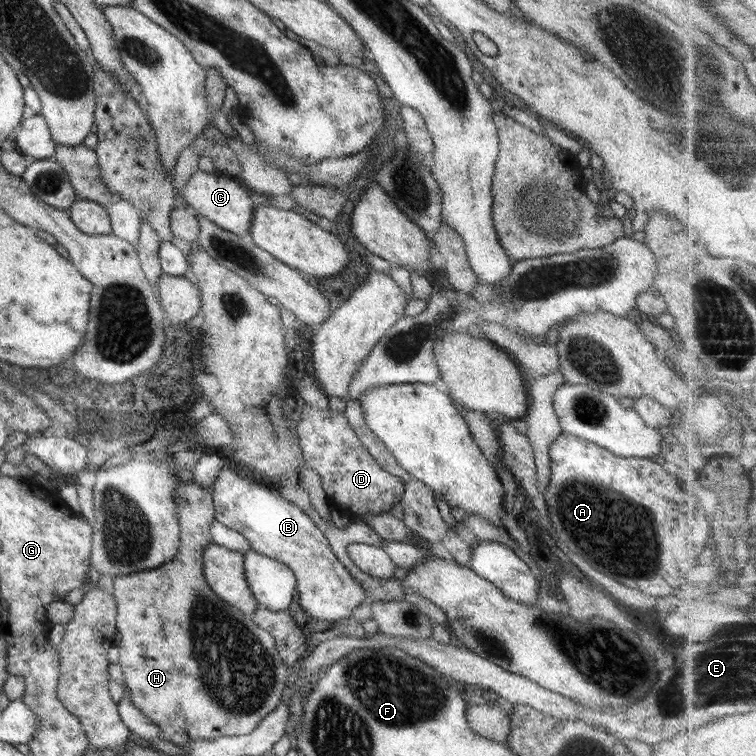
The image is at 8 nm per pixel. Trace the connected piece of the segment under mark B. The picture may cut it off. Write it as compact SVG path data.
M232 464L220 469L212 488L214 488L215 520L244 535L250 542L252 551L272 557L292 569L297 581L295 604L300 604L310 617L316 620L339 621L341 618L350 617L353 610L367 600L365 588L350 575L347 567L335 555L325 534L318 529L308 514L291 501L284 499L278 490L273 490L249 477Z

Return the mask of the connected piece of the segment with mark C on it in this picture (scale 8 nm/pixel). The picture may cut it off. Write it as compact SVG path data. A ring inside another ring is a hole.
M200 169L188 179L186 185L182 187L187 205L202 216L206 216L224 230L235 235L249 238L250 227L254 220L255 206L250 198L249 191L236 177L228 177L224 174L211 172L206 173Z

